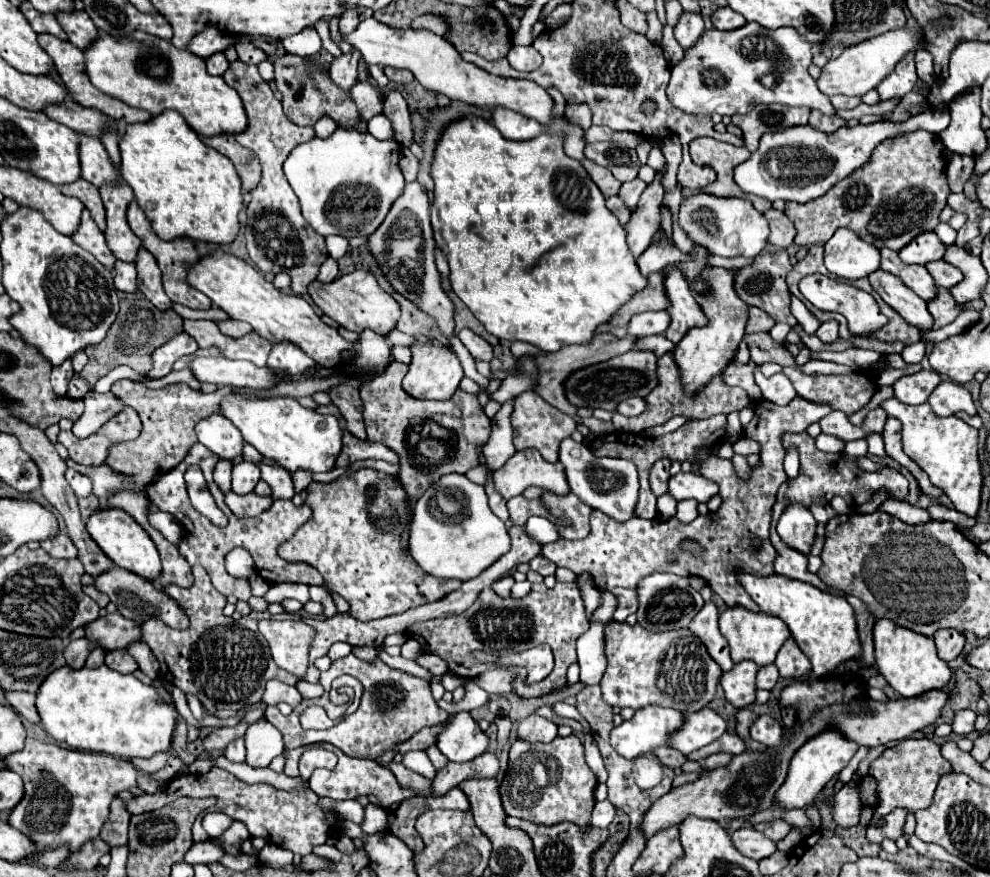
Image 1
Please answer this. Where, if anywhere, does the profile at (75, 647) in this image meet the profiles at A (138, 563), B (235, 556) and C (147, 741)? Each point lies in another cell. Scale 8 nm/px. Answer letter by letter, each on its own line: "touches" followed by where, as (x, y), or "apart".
A: apart
B: apart
C: touches (74, 669)

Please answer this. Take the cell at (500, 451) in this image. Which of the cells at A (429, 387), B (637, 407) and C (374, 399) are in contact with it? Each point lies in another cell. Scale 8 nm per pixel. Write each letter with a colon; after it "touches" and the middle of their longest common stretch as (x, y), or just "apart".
A: apart
B: apart
C: touches (488, 436)

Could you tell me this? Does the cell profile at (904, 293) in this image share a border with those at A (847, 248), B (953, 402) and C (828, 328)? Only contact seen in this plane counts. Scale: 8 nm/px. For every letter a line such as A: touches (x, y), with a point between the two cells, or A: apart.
A: touches (873, 272)
B: apart
C: apart

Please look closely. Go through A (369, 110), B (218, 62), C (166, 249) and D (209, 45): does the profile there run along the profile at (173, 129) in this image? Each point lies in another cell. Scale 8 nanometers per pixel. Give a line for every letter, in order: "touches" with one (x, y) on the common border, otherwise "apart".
A: apart
B: apart
C: touches (155, 231)
D: apart

